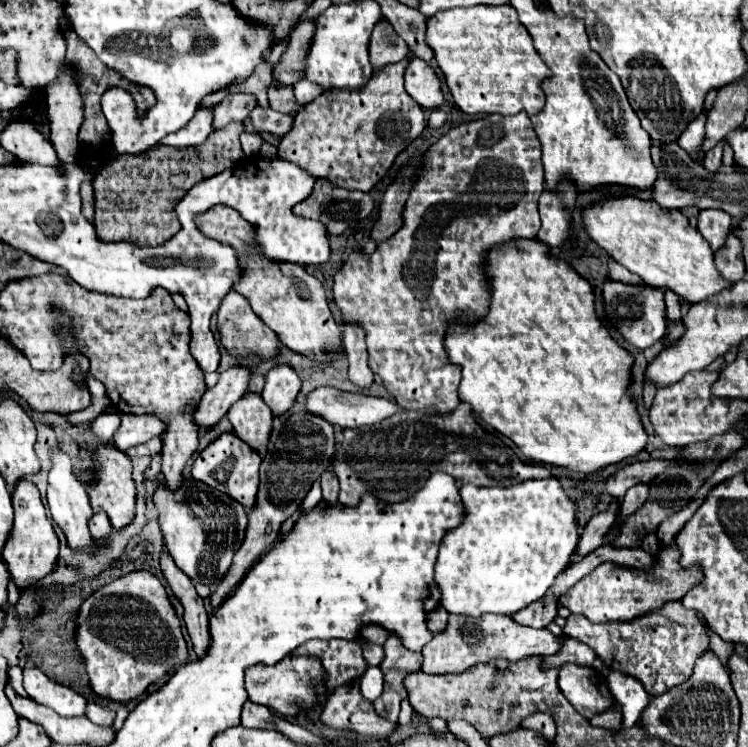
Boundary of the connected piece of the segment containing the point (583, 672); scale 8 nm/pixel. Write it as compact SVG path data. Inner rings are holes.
M566 663L560 669L558 685L564 697L570 699L572 707L586 719L614 707L614 697L604 681L604 675L592 667Z

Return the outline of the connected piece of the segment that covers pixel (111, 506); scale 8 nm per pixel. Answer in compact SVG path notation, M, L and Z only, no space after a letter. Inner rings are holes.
M100 443L96 449L88 449L88 451L92 451L92 455L96 455L96 463L100 463L100 475L96 475L96 483L90 483L86 487L92 509L106 511L112 527L122 529L124 525L128 525L132 521L132 515L134 515L136 489L134 489L134 481L132 481L132 463L124 453L120 453L116 447L112 447L108 443Z

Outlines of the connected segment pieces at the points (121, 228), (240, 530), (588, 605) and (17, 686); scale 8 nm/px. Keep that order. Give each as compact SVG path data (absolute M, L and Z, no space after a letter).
M230 123L224 129L212 131L208 139L198 147L168 147L168 145L154 145L142 155L118 155L110 163L106 163L94 177L94 197L96 197L96 233L104 243L128 241L138 243L138 247L156 247L168 241L174 233L180 231L180 223L172 213L174 205L196 185L198 181L222 173L226 169L236 167L244 159L244 151L240 147L238 135L244 131L242 123Z
M184 479L180 489L170 489L168 485L158 483L152 503L158 511L158 525L164 545L174 563L192 579L194 585L204 583L216 589L216 583L220 583L232 565L232 557L244 539L246 509L232 501L230 495L224 495L216 489L210 489L206 483L196 483L192 479Z
M676 545L662 547L660 559L656 561L656 569L652 575L646 575L638 569L630 569L616 563L600 563L590 575L580 579L574 587L570 587L562 597L560 605L568 607L572 613L580 613L588 617L592 623L606 623L606 621L628 621L634 617L640 617L648 611L660 609L666 601L678 601L692 585L696 585L702 579L700 567L682 569L678 563L680 551Z
M10 667L10 669L8 669L8 677L10 677L10 685L14 687L14 691L16 691L18 695L22 695L22 697L28 697L26 689L22 687L22 669L20 669L20 667Z

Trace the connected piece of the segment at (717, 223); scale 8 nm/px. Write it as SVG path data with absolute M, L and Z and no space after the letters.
M702 209L698 215L698 231L716 251L724 245L724 237L732 227L732 217L720 209Z

